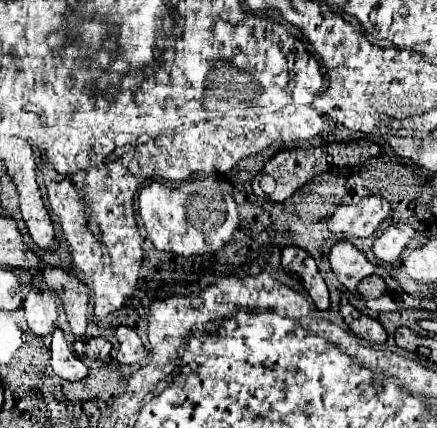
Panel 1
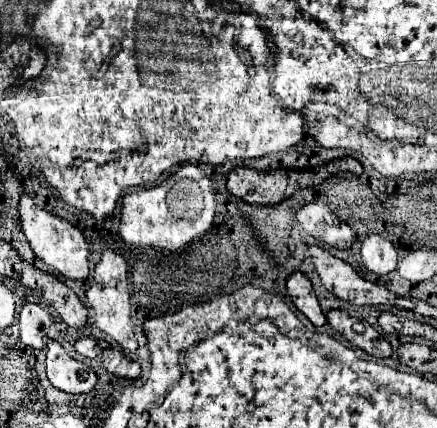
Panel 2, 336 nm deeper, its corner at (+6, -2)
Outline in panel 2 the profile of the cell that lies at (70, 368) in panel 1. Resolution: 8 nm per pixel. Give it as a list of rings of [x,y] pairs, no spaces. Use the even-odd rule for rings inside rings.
[[[55,340],[47,342],[47,378],[55,388],[69,394],[89,392],[97,384],[95,372],[81,360],[71,358]]]

